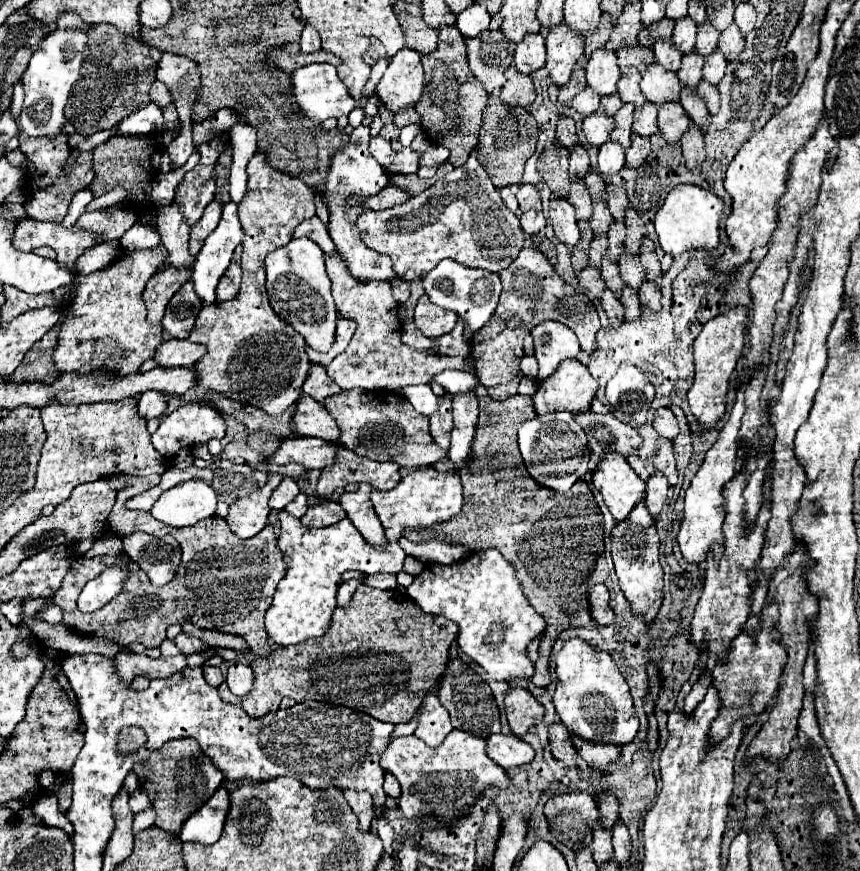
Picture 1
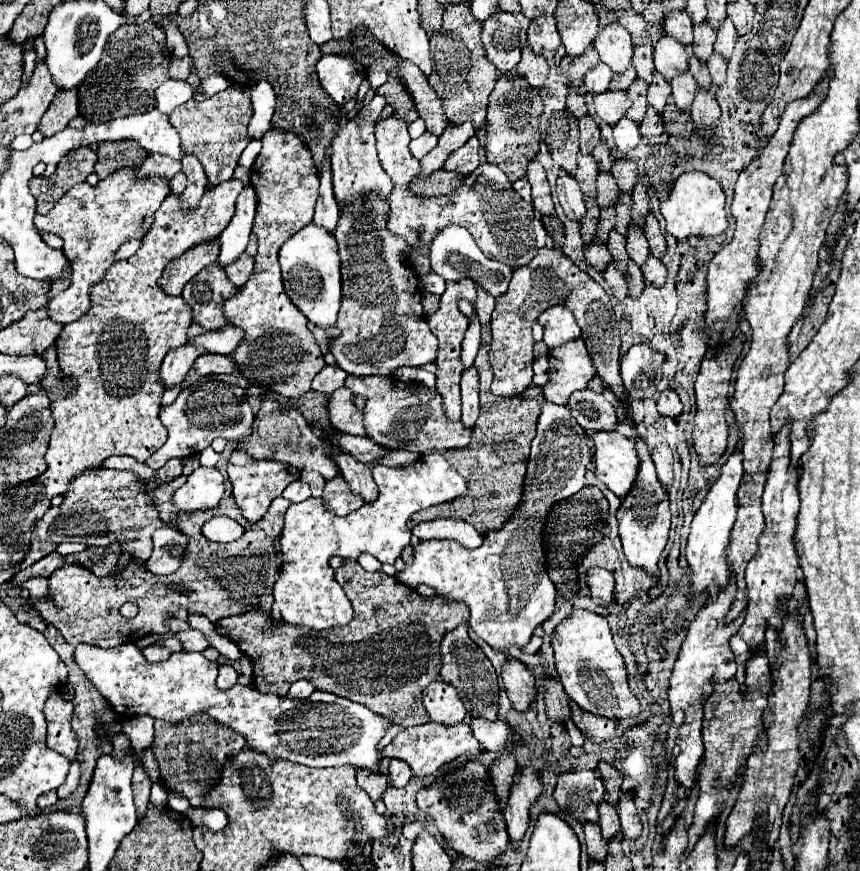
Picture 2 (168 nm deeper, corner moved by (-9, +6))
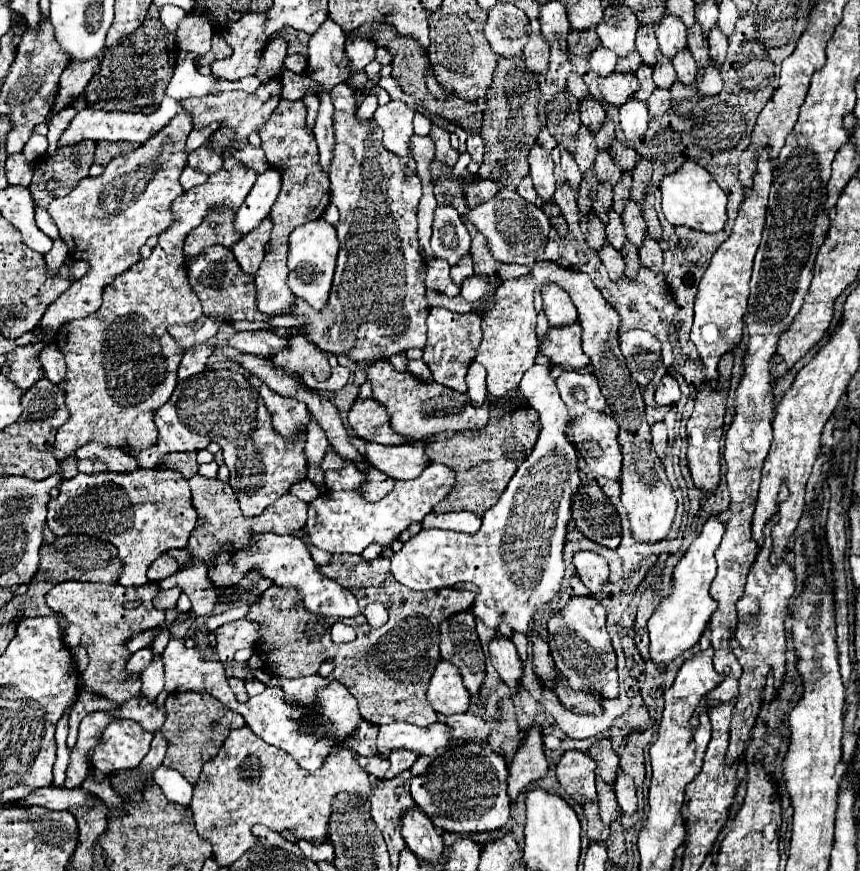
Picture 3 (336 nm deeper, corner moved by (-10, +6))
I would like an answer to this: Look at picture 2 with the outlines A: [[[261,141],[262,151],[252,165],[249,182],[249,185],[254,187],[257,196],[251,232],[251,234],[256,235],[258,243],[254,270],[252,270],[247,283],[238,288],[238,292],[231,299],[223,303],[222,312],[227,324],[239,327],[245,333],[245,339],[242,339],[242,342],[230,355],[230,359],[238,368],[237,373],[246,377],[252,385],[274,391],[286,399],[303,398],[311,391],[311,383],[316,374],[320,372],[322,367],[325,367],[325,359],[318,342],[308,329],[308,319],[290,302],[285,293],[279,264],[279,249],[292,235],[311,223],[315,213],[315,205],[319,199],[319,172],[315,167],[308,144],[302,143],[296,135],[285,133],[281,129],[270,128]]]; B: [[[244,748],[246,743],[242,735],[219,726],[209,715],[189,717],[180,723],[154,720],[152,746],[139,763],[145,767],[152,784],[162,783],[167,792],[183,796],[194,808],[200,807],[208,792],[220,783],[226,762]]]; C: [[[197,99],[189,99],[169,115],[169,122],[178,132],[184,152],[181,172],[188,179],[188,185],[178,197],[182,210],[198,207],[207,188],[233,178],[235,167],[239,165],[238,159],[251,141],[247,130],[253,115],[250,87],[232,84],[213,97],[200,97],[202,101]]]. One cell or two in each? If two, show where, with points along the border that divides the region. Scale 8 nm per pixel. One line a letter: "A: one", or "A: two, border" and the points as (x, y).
A: one
B: two, border (151, 748), (152, 756), (158, 767), (159, 782)
C: two, border (184, 153), (190, 152), (201, 164), (206, 177), (207, 187)

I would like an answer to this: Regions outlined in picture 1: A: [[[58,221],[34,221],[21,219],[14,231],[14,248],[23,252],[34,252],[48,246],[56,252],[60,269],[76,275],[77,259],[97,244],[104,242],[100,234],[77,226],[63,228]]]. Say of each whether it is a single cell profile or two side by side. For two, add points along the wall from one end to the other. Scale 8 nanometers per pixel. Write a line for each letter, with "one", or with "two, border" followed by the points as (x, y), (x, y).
A: one

